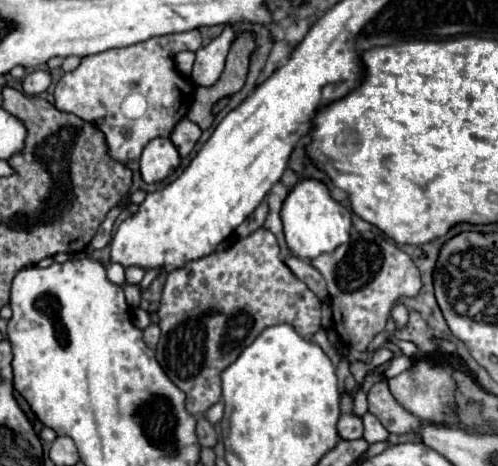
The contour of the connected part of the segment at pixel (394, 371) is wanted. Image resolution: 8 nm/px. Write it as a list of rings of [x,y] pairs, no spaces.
[[[401,355],[392,359],[392,362],[388,369],[379,374],[379,376],[383,379],[392,378],[399,375],[401,372],[407,370],[411,366],[412,360],[411,358]]]

